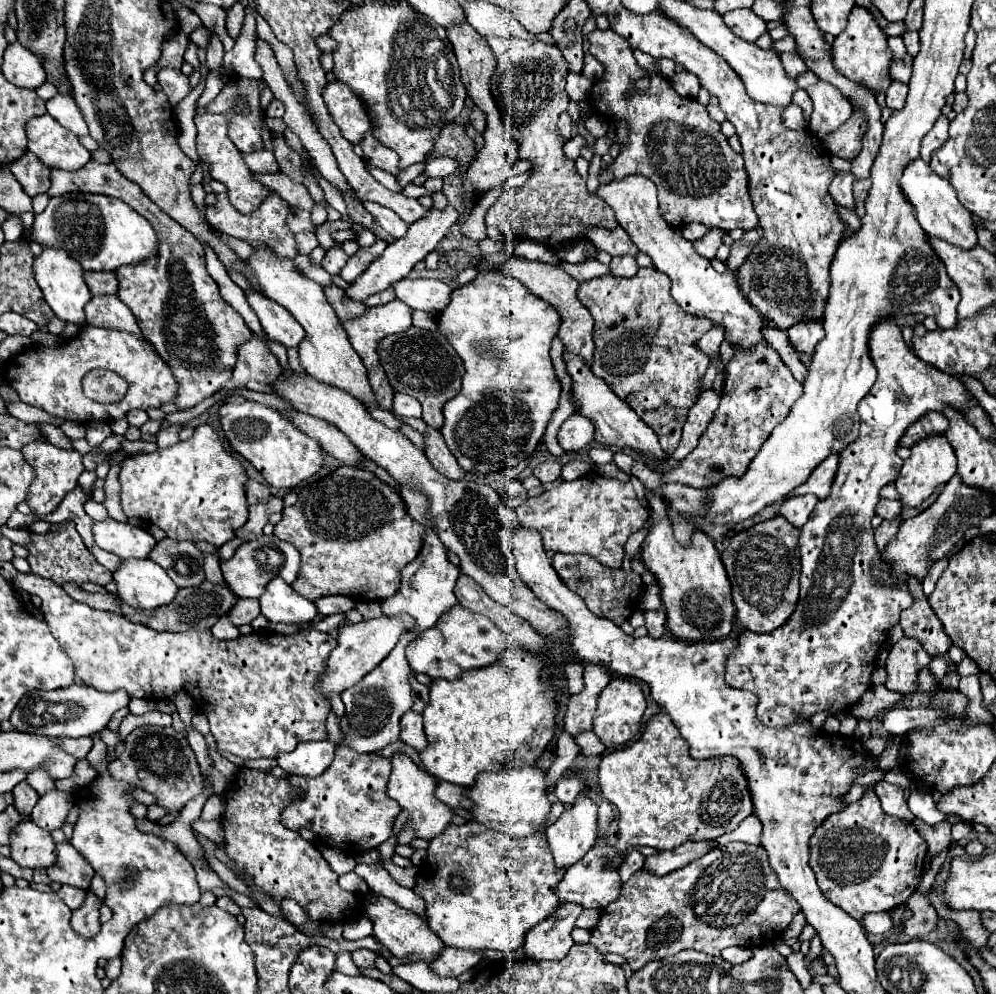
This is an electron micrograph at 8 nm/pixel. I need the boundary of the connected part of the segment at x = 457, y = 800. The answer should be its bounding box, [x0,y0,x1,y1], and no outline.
[434,782,472,808]

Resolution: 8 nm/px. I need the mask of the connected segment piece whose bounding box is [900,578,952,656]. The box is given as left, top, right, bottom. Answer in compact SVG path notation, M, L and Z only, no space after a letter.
M910 578L908 590L914 598L914 604L910 608L902 610L902 614L900 614L900 626L904 630L904 636L922 642L922 648L930 656L940 656L940 654L948 652L952 642L950 642L948 634L944 632L942 622L930 608L930 604L922 592L922 584L916 578Z

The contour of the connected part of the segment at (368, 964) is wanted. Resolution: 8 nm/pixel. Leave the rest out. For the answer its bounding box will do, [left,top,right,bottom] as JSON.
[352,950,378,968]

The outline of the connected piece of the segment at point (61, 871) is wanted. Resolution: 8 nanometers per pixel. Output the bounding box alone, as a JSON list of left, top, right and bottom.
[46,842,94,890]

